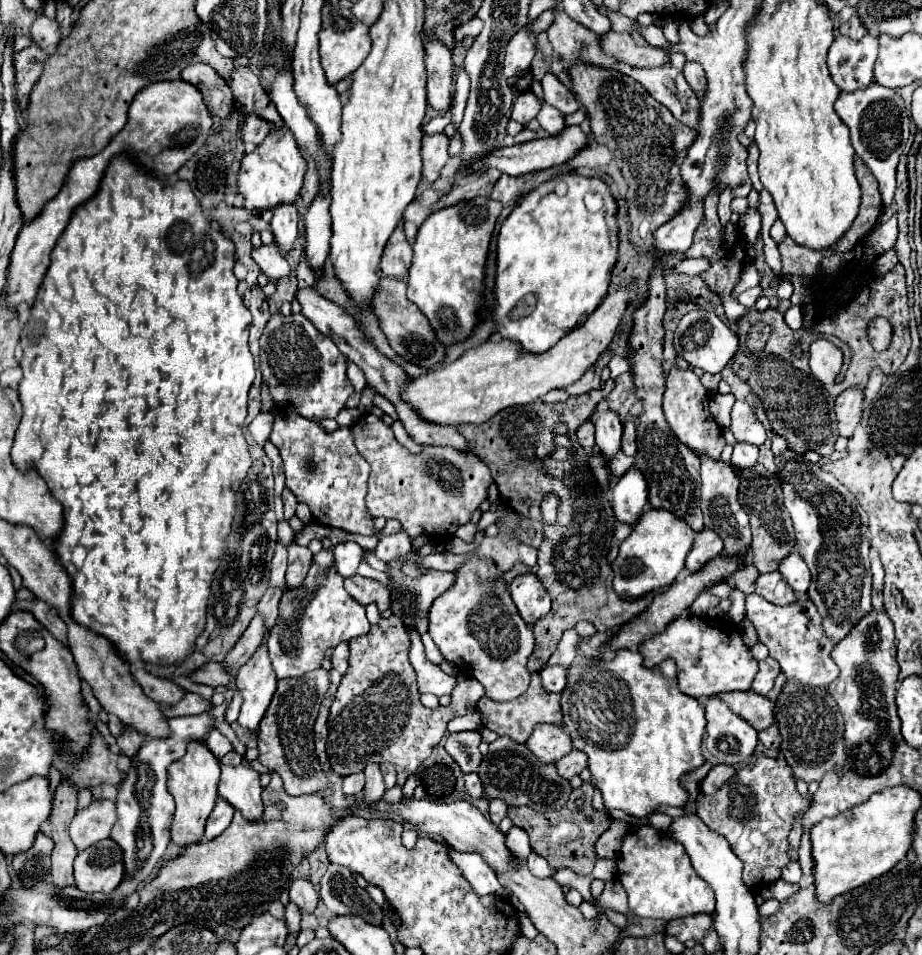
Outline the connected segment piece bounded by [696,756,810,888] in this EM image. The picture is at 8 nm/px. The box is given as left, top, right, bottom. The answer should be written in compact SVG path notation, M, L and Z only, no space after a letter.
M762 756L762 758L758 758L758 762L740 768L736 772L736 776L730 778L730 782L724 782L724 786L718 788L718 792L714 792L712 796L700 794L698 802L696 802L696 814L702 818L702 822L710 830L714 830L716 834L720 834L728 840L734 854L744 862L744 884L754 888L756 884L772 884L772 882L780 880L782 868L790 862L790 858L786 854L788 832L792 830L796 814L808 810L808 806L810 806L810 800L802 798L796 790L796 782L794 782L790 766L782 758L764 758Z

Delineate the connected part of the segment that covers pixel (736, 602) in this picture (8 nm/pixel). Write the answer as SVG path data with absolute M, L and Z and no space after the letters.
M735 588L730 594L730 599L732 600L732 606L730 607L728 616L734 623L738 624L745 617L745 595Z

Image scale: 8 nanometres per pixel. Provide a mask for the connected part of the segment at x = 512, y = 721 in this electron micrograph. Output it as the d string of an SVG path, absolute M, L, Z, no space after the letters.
M532 674L532 682L526 690L526 694L510 700L510 702L494 702L486 696L478 700L478 710L482 714L482 724L496 732L498 736L510 736L514 742L524 742L536 724L540 722L550 722L550 724L562 724L562 710L560 710L560 696L550 694L544 690L538 674Z

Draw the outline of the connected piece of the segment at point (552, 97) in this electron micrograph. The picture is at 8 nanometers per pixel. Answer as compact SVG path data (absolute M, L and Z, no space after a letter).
M552 72L544 74L540 84L542 84L542 90L544 90L544 102L558 108L564 116L568 116L568 114L572 114L580 108L576 96Z

